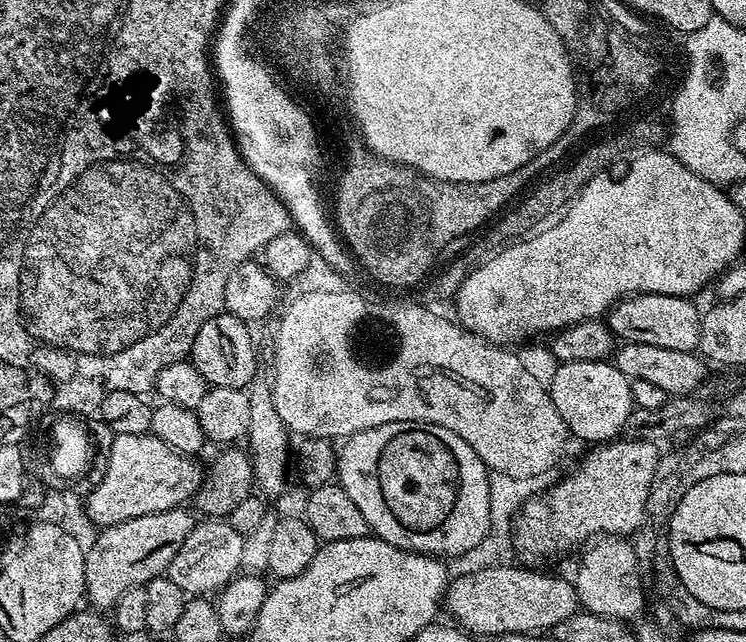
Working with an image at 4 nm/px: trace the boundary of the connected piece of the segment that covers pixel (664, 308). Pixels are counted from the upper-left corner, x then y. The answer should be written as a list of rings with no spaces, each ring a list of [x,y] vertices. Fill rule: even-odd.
[[[642,292],[619,300],[607,313],[606,323],[620,342],[646,342],[646,346],[662,346],[666,350],[696,352],[700,346],[702,312],[692,303],[683,296]]]

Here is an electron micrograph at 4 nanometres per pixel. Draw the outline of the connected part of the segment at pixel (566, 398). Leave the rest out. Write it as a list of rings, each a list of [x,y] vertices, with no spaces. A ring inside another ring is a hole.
[[[565,360],[563,362],[557,363],[555,365],[556,373],[552,376],[552,384],[551,380],[550,383],[547,385],[547,390],[550,395],[552,395],[552,401],[554,402],[554,410],[558,410],[558,414],[562,414],[562,422],[566,427],[568,427],[569,433],[573,437],[576,436],[580,440],[589,440],[589,445],[592,446],[599,446],[605,442],[611,442],[617,437],[621,435],[624,431],[624,427],[626,426],[626,422],[630,418],[630,414],[632,413],[632,409],[634,407],[632,402],[632,381],[629,380],[626,374],[622,374],[622,370],[618,370],[615,366],[615,363],[606,361],[606,360],[599,360],[598,362],[582,362],[581,360]]]

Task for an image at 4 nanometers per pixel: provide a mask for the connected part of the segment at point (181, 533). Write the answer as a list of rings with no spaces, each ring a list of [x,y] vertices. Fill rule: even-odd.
[[[181,506],[146,514],[97,531],[96,541],[87,545],[84,554],[84,590],[93,609],[110,610],[126,589],[143,586],[155,576],[167,573],[174,554],[182,550],[182,542],[190,538],[190,530],[198,523],[197,517],[186,509]]]

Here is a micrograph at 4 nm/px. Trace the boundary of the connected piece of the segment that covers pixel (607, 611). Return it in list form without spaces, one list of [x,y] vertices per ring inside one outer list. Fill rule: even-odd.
[[[604,536],[589,543],[583,552],[584,557],[576,568],[576,576],[574,575],[580,608],[598,616],[625,622],[638,619],[644,608],[644,584],[640,581],[642,569],[631,543],[618,536]]]

